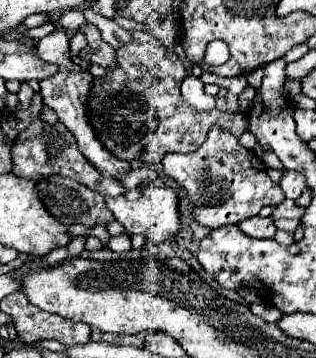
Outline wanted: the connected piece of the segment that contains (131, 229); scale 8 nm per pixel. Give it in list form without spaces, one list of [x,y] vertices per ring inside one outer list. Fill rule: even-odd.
[[[148,186],[138,200],[128,200],[126,196],[120,198],[112,198],[106,196],[106,206],[108,210],[114,214],[114,218],[126,228],[126,234],[144,234],[148,238],[150,244],[160,244],[166,238],[174,236],[180,228],[180,220],[178,220],[178,196],[176,190],[172,188],[162,188],[162,186]]]

